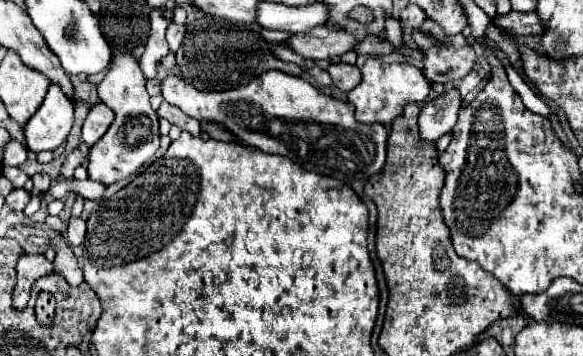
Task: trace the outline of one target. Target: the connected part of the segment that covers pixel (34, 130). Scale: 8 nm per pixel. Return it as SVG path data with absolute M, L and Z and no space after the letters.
M51 84L43 104L23 126L27 148L35 154L43 150L57 150L73 126L73 116L73 100L61 90L59 84Z

